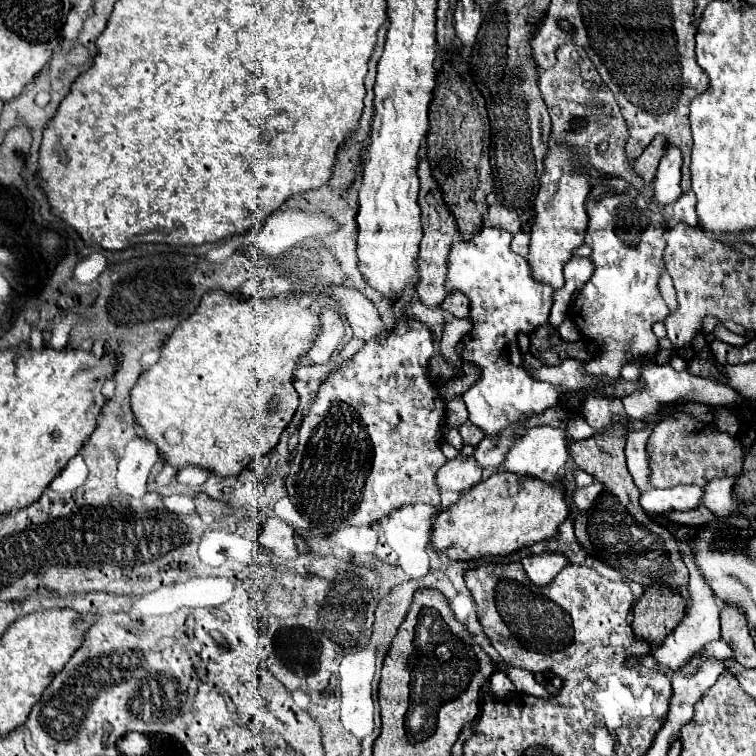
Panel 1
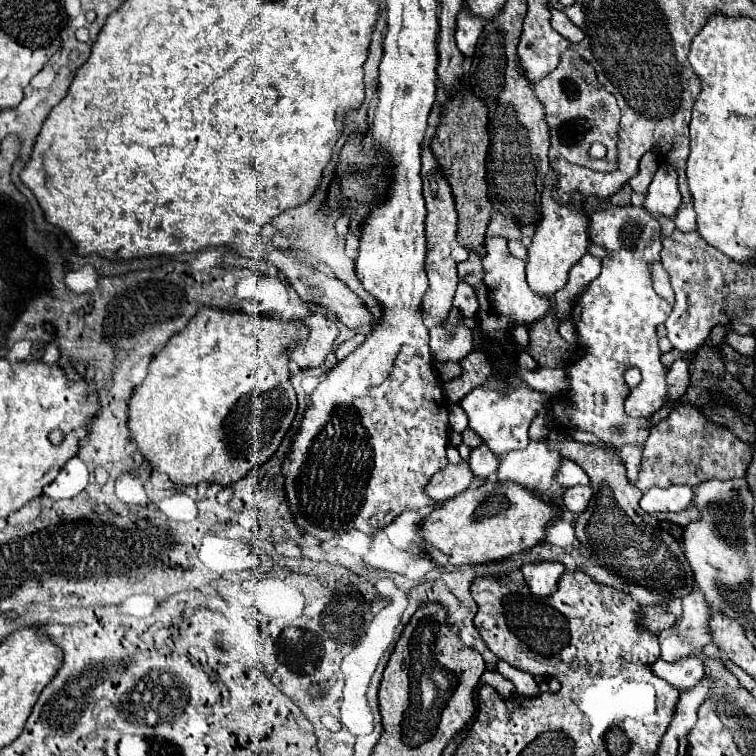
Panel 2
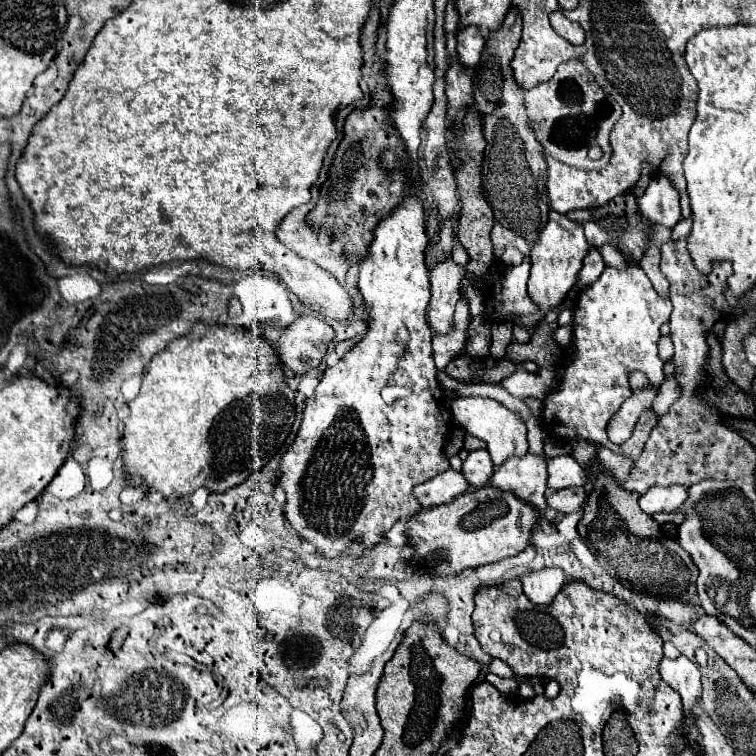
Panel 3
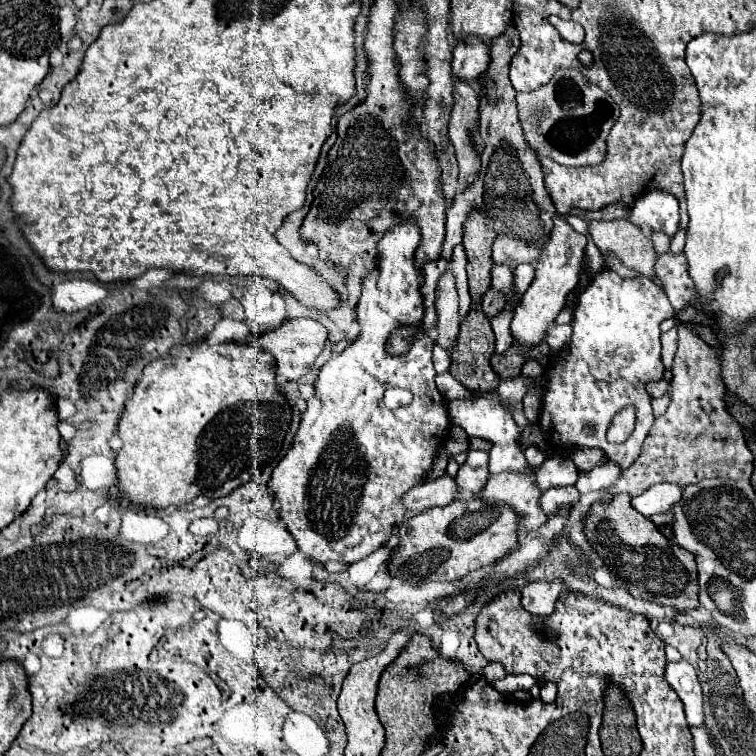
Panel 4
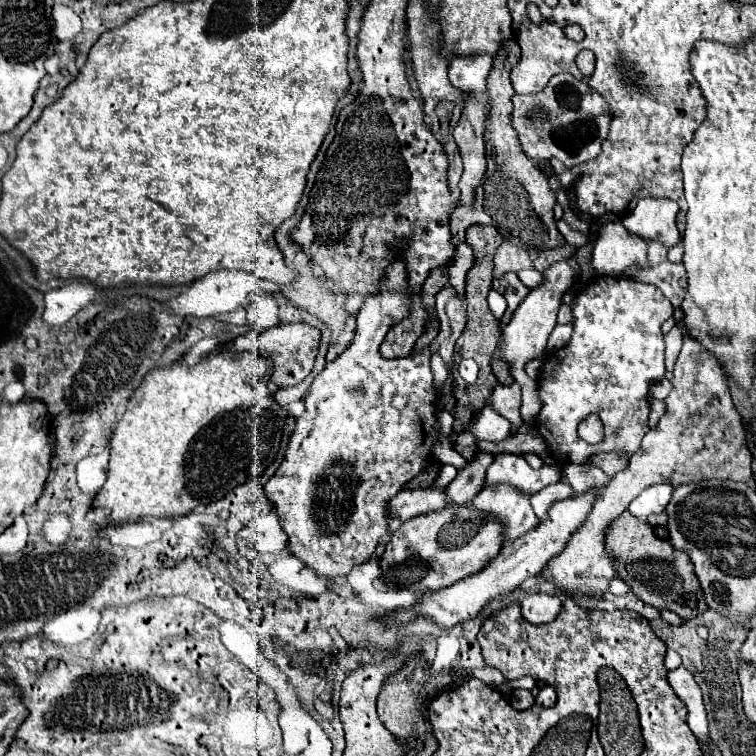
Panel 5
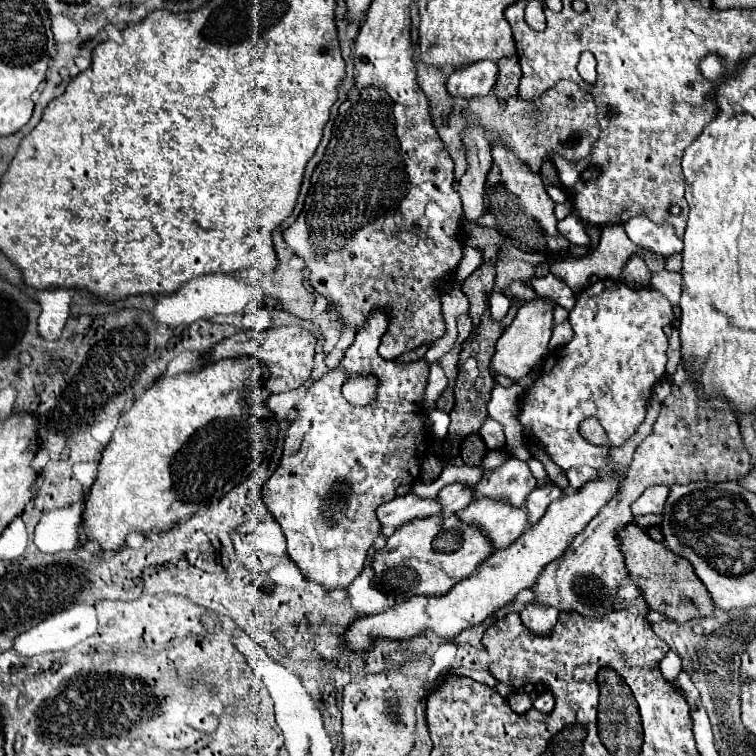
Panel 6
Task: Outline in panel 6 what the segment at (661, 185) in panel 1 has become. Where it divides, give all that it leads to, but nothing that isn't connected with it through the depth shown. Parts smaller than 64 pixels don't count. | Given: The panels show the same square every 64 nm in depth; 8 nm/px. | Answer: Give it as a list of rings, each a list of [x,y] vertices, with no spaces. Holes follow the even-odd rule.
[[[636,216],[624,224],[628,238],[644,250],[650,250],[662,258],[682,252],[682,240],[676,238],[672,226],[658,226],[644,216]]]

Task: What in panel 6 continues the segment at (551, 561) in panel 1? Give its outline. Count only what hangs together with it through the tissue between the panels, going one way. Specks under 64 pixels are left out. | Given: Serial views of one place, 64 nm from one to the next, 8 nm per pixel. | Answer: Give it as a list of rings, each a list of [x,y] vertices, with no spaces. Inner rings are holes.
[[[526,606],[520,612],[522,624],[538,634],[538,636],[548,636],[552,632],[552,628],[556,626],[556,618],[558,618],[558,610],[556,608],[544,608],[544,606]]]

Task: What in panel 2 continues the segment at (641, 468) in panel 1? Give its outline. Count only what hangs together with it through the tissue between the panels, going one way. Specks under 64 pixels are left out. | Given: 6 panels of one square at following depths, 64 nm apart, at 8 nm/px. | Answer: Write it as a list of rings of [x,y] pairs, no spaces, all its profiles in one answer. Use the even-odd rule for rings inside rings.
[[[624,446],[614,452],[626,468],[626,478],[634,482],[638,478],[638,468],[640,468],[640,458],[642,458],[642,446]]]

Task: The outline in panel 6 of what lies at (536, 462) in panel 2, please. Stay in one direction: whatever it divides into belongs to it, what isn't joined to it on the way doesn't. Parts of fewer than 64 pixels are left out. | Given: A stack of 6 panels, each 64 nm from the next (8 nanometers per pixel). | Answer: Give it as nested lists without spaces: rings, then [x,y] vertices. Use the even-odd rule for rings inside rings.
[[[472,500],[472,504],[456,516],[466,524],[478,526],[496,550],[508,548],[528,528],[526,510],[510,508],[500,500]]]

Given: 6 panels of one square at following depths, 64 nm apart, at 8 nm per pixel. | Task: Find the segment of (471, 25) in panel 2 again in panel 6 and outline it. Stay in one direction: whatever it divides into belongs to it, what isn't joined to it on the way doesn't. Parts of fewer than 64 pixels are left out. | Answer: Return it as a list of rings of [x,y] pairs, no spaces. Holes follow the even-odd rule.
[[[476,62],[452,72],[446,80],[446,90],[450,96],[480,98],[494,94],[494,84],[498,82],[498,66],[494,62]]]

